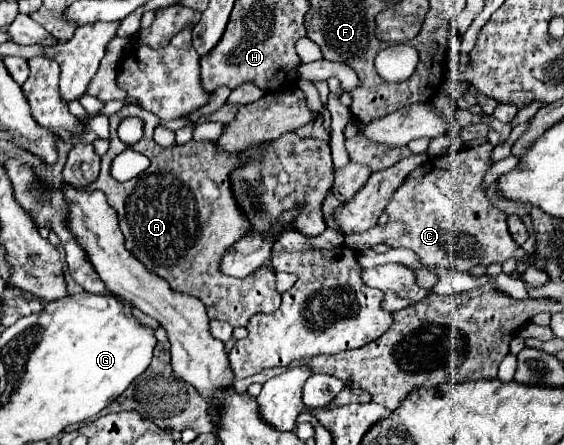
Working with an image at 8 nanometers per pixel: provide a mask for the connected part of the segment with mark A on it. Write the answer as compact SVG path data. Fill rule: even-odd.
M134 105L122 107L122 111L110 115L110 149L102 157L102 169L100 177L92 185L92 189L100 189L106 193L108 203L118 211L120 223L122 223L122 233L126 235L126 243L130 251L156 275L164 277L174 291L180 291L184 295L192 295L200 299L206 305L208 317L226 321L232 327L244 327L254 313L270 313L280 307L280 295L274 289L274 269L272 267L260 267L256 273L238 279L224 275L220 271L222 257L226 251L242 237L252 233L252 223L248 223L246 213L238 207L232 187L230 187L230 173L238 167L242 167L248 157L258 157L260 151L264 151L264 145L250 145L248 149L240 153L226 153L222 147L218 147L212 141L188 141L186 145L174 145L170 149L164 149L154 143L152 139L152 129L154 129L154 115L150 111L144 111ZM124 117L140 117L144 121L144 137L132 145L134 151L144 153L150 159L150 169L138 175L136 179L130 179L126 183L116 183L116 179L110 175L110 159L114 159L118 153L126 149L126 145L118 139L116 127Z

